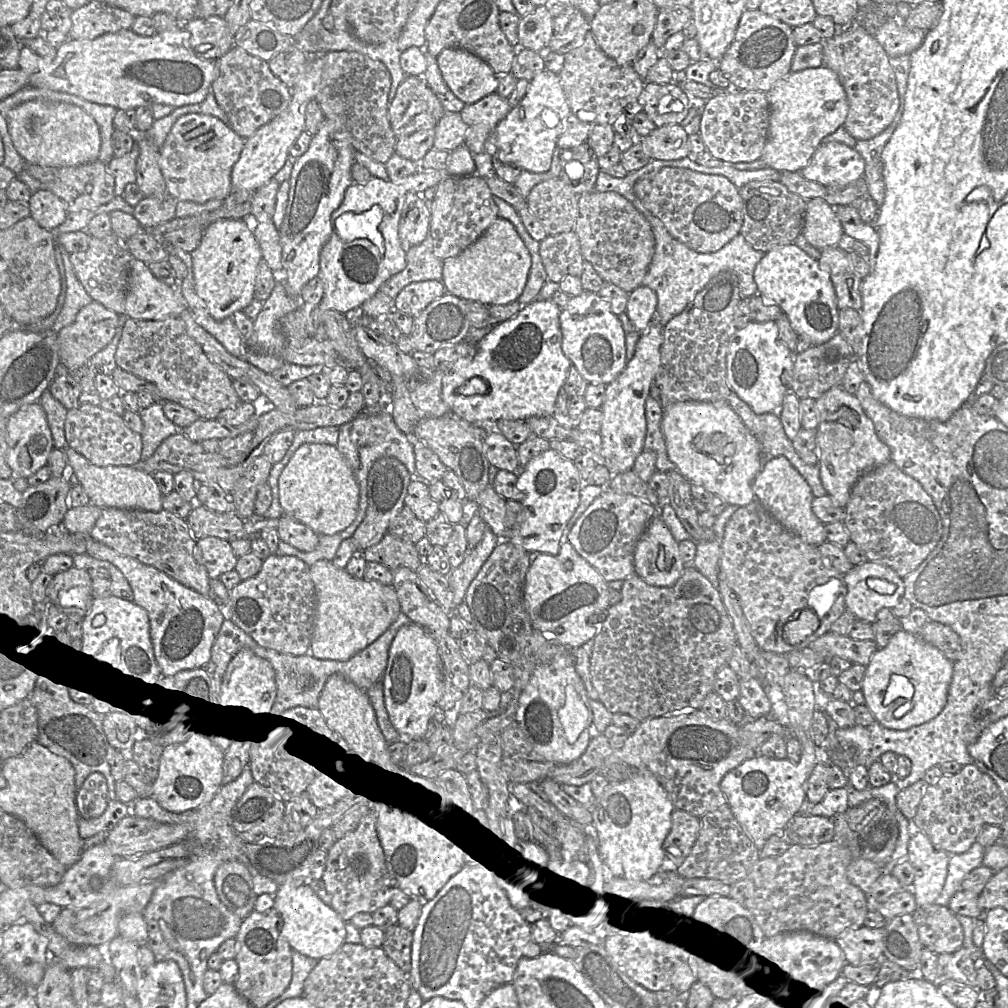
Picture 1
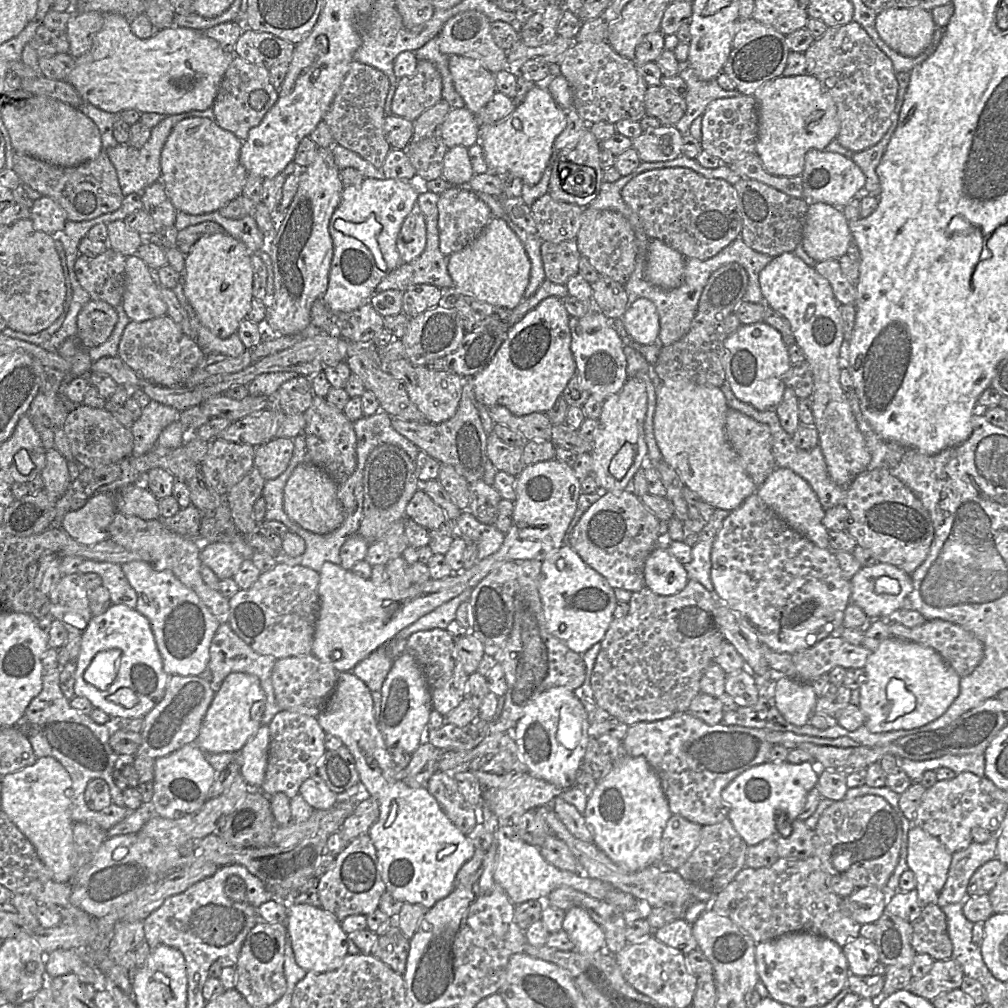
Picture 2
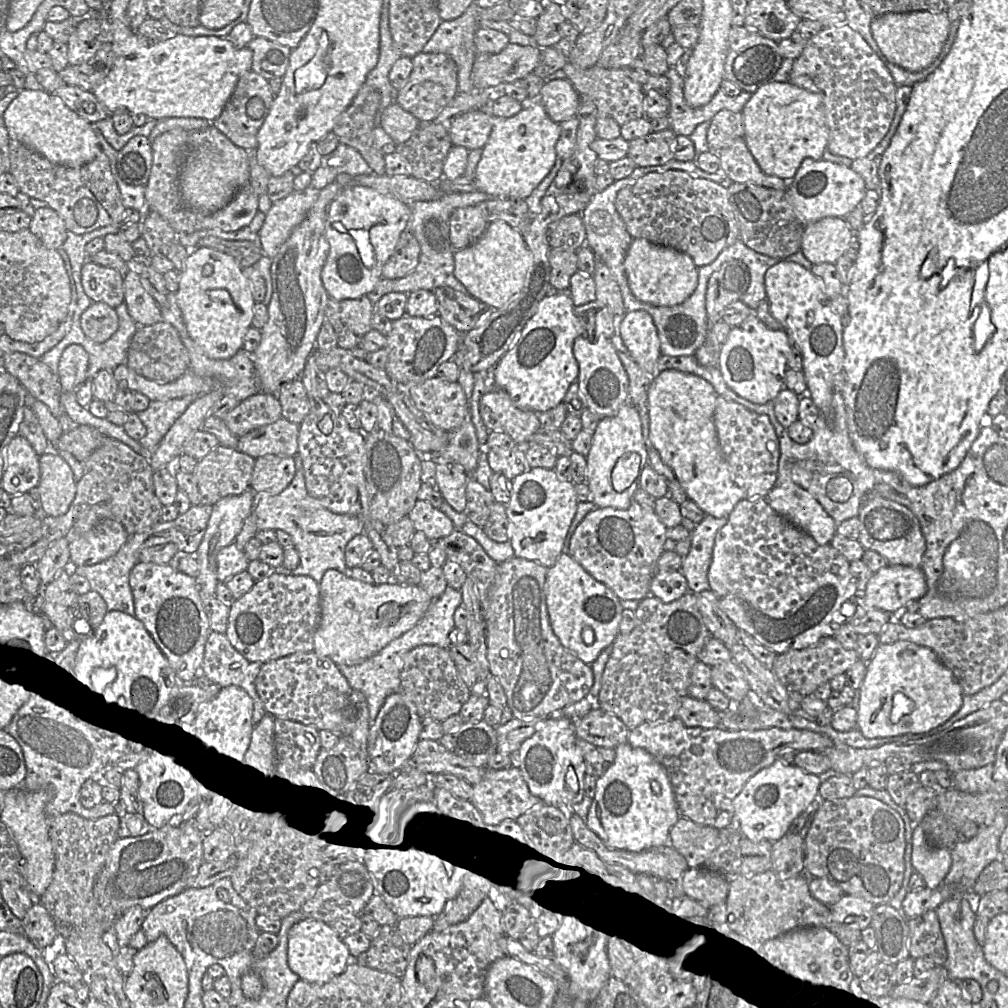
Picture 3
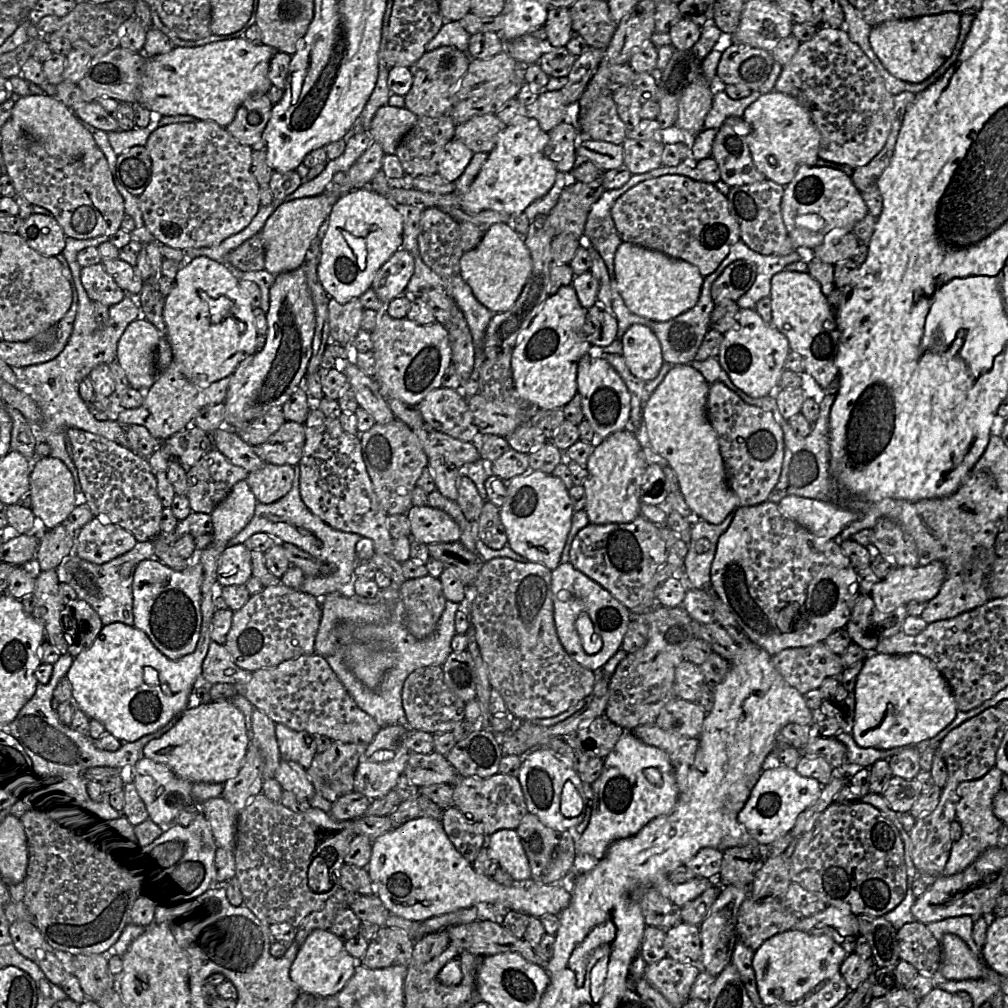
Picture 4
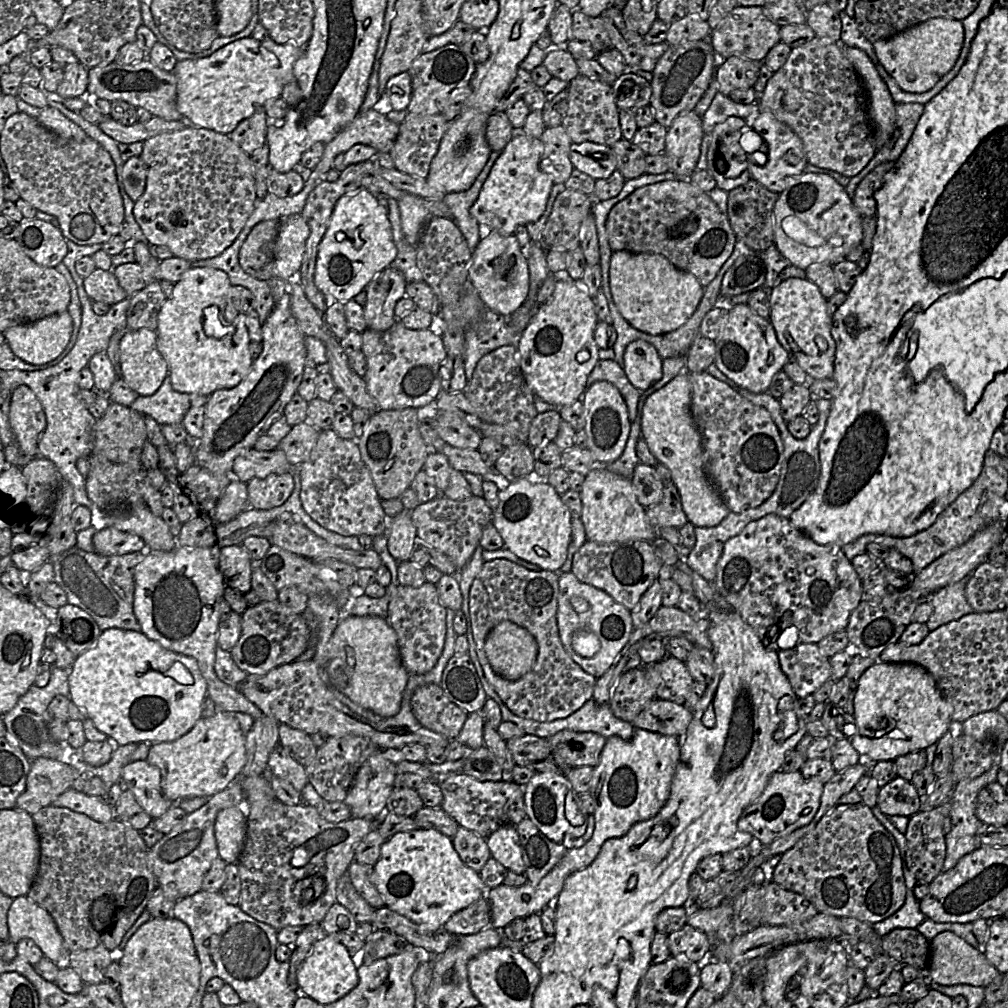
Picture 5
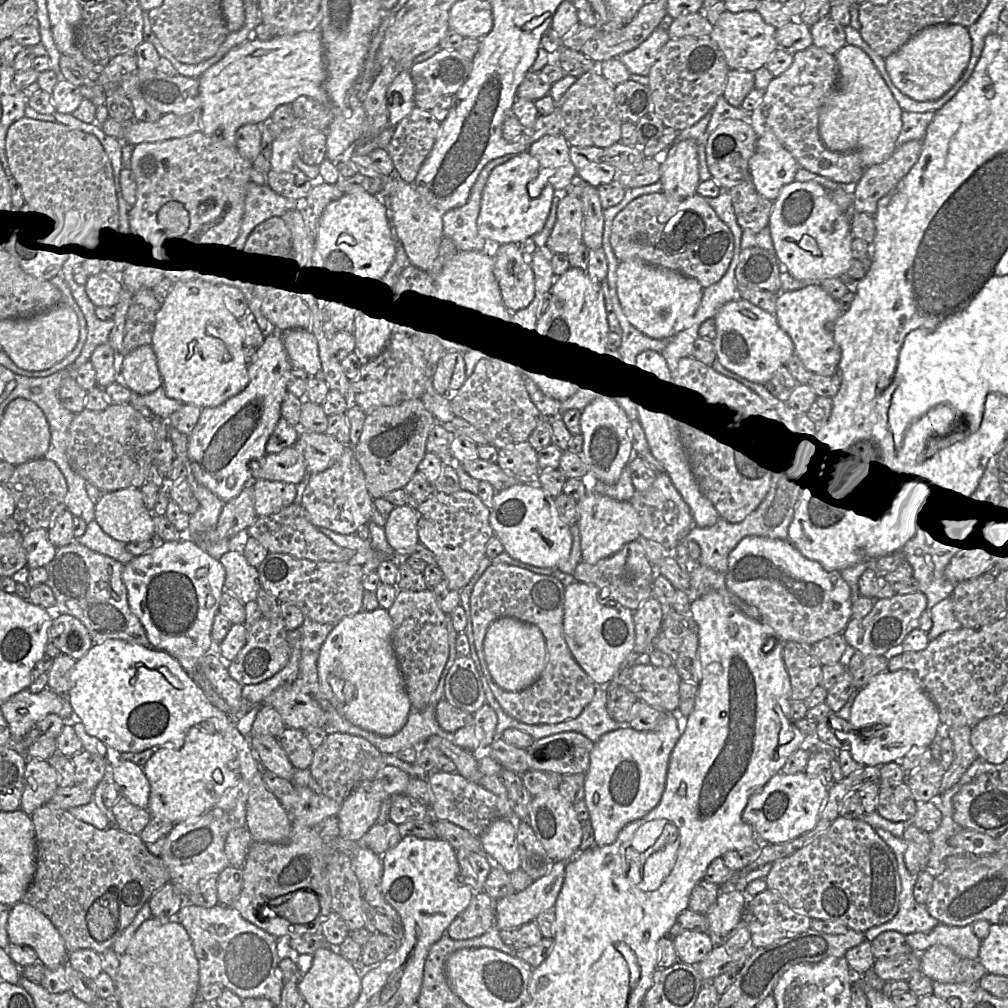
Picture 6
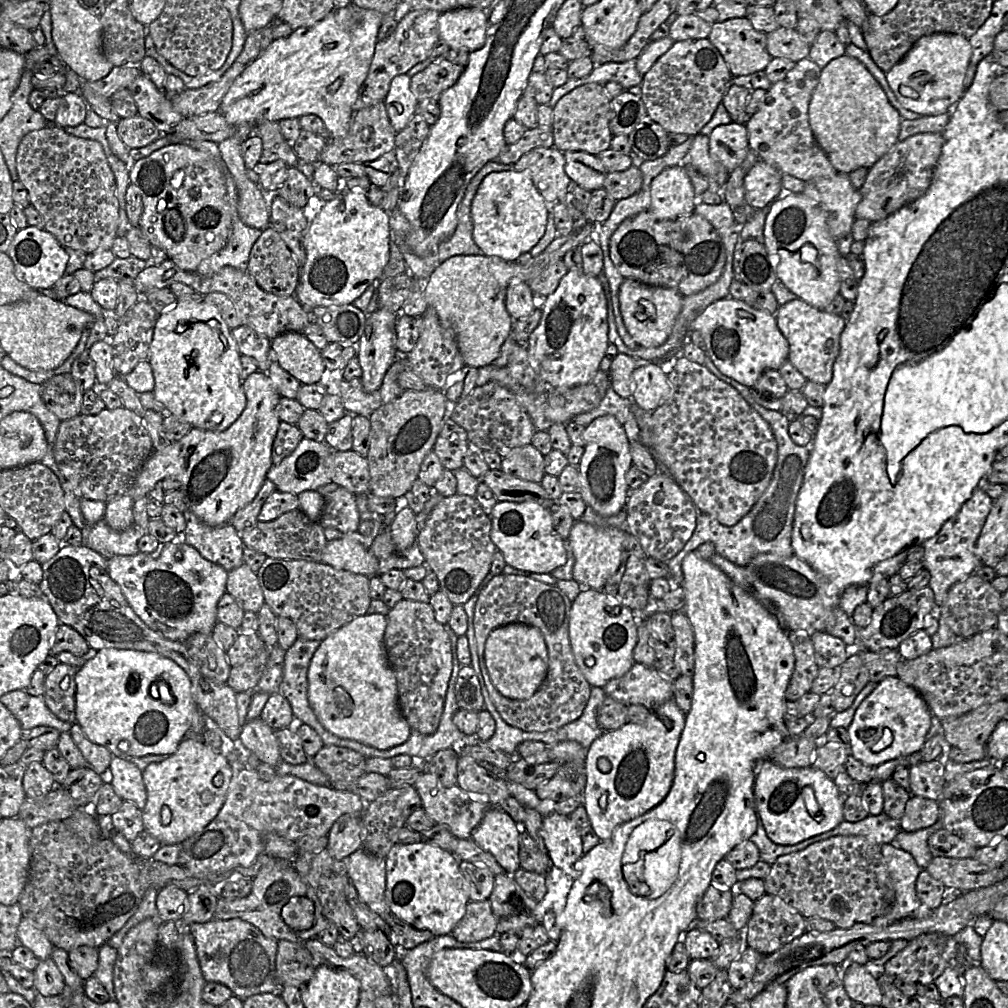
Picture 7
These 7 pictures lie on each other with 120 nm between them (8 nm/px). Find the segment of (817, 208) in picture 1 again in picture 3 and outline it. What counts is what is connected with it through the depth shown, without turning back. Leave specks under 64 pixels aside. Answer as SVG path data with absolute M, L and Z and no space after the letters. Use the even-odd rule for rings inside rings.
M826 217L805 226L801 251L813 264L836 263L844 255L855 233L841 217Z

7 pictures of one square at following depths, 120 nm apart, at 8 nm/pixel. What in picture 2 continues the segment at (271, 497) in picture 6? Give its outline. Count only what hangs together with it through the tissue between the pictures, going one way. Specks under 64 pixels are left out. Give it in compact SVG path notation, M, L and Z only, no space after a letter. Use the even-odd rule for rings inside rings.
M276 437L255 450L254 467L267 481L280 476L288 467L294 451L294 441L287 437Z

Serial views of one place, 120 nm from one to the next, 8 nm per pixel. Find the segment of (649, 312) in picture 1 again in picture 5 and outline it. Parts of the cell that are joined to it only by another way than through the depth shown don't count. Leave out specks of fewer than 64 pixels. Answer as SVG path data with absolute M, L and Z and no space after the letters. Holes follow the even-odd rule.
M634 340L625 349L624 371L631 384L643 392L662 378L662 361L653 345Z

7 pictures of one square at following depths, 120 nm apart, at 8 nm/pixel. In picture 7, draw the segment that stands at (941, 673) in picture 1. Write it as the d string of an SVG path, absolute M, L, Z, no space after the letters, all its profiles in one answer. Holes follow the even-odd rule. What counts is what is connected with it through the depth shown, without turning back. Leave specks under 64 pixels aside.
M897 676L886 677L861 702L847 728L851 754L868 766L877 767L918 753L926 741L931 718L928 705L916 689Z

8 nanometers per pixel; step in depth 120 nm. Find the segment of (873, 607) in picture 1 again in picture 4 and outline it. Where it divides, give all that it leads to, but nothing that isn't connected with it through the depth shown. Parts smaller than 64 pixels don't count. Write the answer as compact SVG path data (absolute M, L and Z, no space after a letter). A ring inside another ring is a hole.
M940 561L925 566L895 566L872 588L870 596L882 612L890 612L910 602L929 602L941 589L946 567Z

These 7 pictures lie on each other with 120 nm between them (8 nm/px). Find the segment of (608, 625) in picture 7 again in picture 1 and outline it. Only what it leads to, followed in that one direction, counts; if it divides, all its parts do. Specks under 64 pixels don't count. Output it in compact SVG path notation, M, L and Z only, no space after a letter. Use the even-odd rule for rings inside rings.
M565 540L558 555L531 553L531 564L526 574L524 604L532 625L546 638L555 638L569 649L576 649L593 639L601 624L588 622L588 619L607 611L609 586L602 575L591 566L569 540ZM572 561L571 570L564 569L563 563Z

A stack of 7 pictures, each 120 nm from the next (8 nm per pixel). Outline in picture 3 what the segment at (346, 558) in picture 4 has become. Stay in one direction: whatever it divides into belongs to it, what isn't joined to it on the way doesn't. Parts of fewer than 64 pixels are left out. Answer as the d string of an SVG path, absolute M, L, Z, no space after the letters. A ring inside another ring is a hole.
M295 459L295 476L288 487L278 495L254 493L253 512L258 531L283 530L287 532L300 556L299 565L292 575L307 575L320 584L328 569L336 569L350 576L345 562L345 548L355 536L363 533L363 523L354 515L337 514L323 507L308 494L302 459Z

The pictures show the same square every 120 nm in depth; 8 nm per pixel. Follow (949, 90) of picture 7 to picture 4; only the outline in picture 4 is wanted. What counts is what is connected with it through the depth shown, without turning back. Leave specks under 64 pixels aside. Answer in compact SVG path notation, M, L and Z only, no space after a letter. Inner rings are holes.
M943 12L910 19L885 21L872 27L870 44L893 76L910 83L930 77L952 54L960 33L961 14Z

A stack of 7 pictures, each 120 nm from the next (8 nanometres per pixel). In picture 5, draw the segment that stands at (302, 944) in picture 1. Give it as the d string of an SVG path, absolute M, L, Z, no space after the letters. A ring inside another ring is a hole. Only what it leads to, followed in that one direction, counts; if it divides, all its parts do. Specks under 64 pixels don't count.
M331 935L316 941L297 973L298 989L320 1004L330 1004L348 994L359 983L357 969L347 948Z

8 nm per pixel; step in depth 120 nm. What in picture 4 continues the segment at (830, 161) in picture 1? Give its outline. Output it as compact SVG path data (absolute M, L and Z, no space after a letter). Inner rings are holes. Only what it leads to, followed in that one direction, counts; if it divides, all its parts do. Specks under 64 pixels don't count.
M800 166L798 171L796 172L794 178L791 182L784 187L784 194L782 197L781 203L782 217L784 221L784 225L788 232L788 235L792 241L793 247L798 254L804 254L804 252L811 252L816 247L820 246L824 240L825 236L830 232L852 232L853 226L860 221L863 217L865 217L868 213L867 206L862 198L861 192L854 186L851 177L849 177L844 172L826 166Z

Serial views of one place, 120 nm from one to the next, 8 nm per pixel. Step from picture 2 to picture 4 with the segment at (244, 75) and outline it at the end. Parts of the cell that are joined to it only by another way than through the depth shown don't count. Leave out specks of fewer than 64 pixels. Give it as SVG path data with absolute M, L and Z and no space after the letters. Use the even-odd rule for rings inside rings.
M253 93L239 106L226 130L243 145L252 149L263 148L263 131L269 121L272 108L267 93Z

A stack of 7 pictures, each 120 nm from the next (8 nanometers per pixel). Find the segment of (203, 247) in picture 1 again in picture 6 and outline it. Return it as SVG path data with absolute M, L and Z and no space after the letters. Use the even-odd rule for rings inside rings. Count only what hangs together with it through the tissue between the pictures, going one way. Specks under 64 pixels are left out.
M190 282L172 286L172 291L156 315L151 346L157 358L165 393L169 398L200 408L217 407L245 389L249 383L244 358L244 337L240 320L226 307L221 286Z

